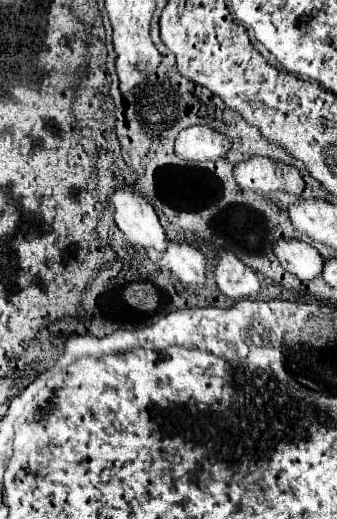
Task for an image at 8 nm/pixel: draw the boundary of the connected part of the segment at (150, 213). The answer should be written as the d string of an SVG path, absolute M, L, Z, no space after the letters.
M117 189L109 201L115 207L115 223L125 239L145 249L153 247L161 253L167 249L169 241L159 217L141 195L133 193L131 189Z

